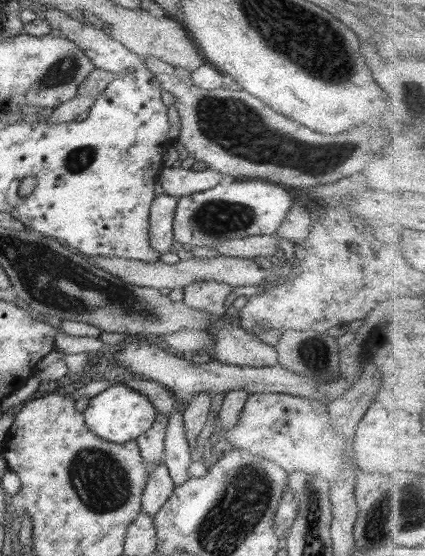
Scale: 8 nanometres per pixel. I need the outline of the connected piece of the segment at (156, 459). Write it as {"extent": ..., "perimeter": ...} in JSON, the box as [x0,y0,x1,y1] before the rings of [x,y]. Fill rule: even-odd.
{"extent":[135,413,167,469],"perimeter":[[[156,413],[150,428],[135,439],[139,456],[151,469],[163,464],[163,440],[167,427],[167,416]]]}

